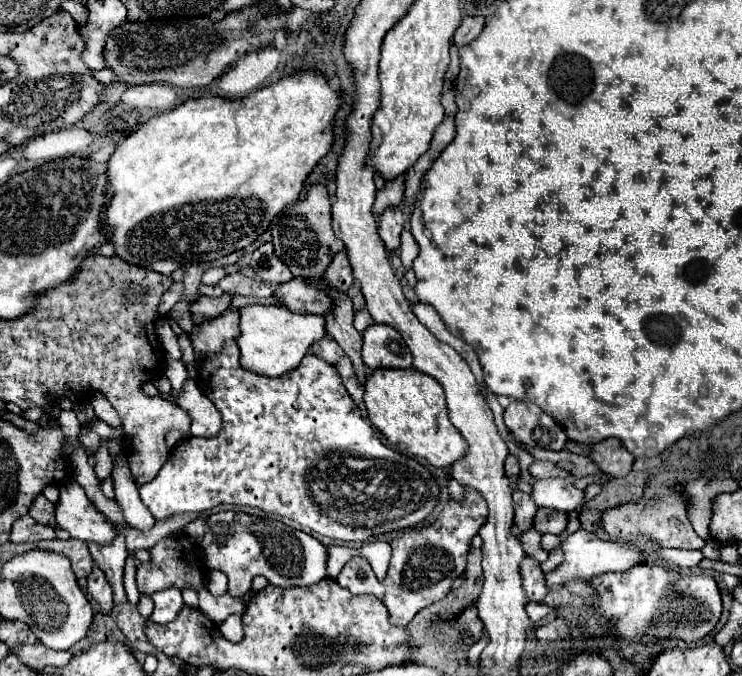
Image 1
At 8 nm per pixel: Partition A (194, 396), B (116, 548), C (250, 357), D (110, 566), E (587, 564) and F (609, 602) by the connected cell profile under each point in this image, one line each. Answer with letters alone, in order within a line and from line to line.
A
B D
C
E
F

